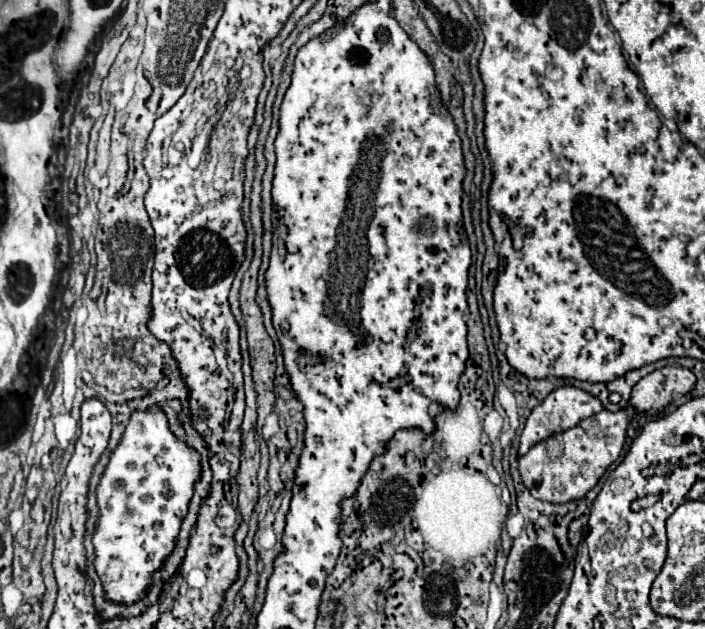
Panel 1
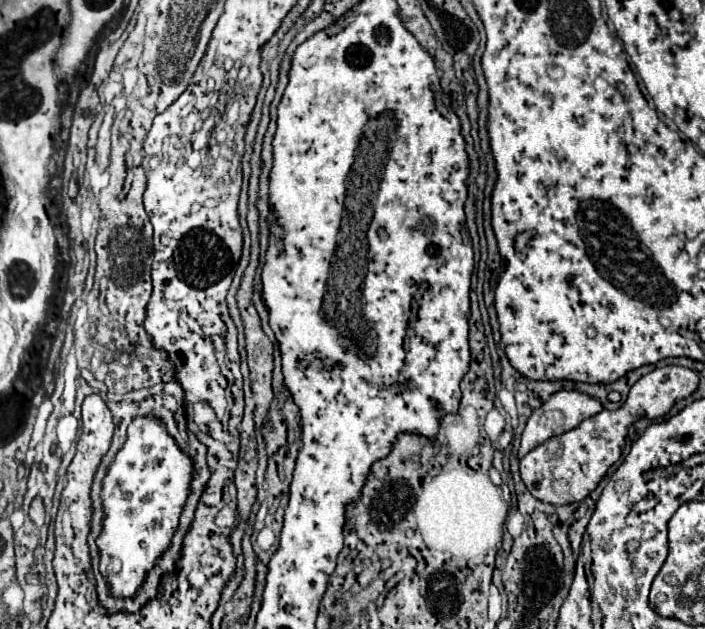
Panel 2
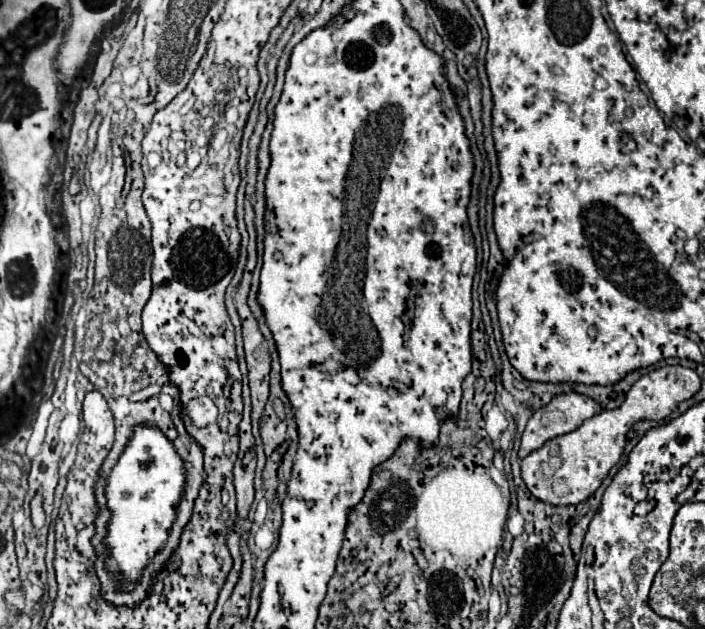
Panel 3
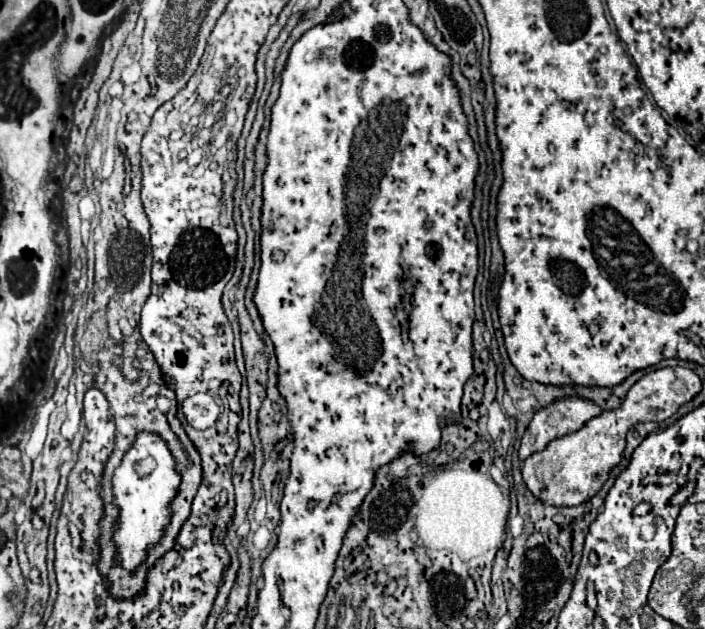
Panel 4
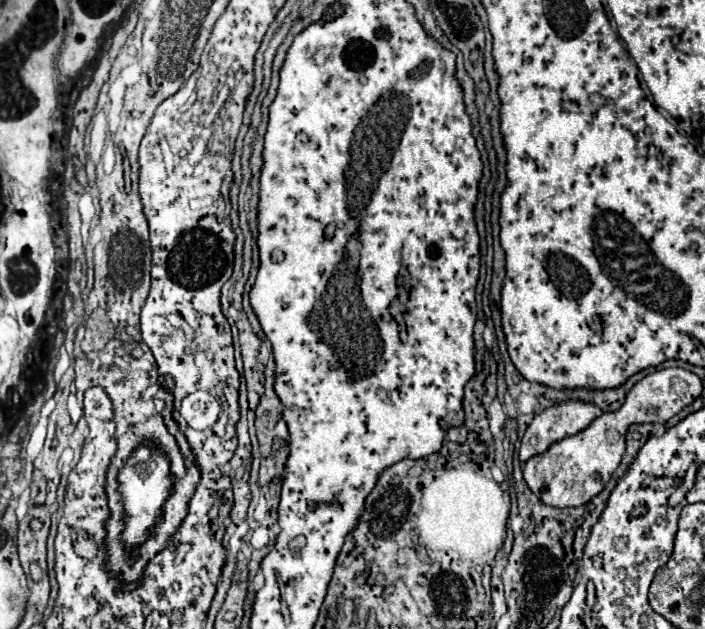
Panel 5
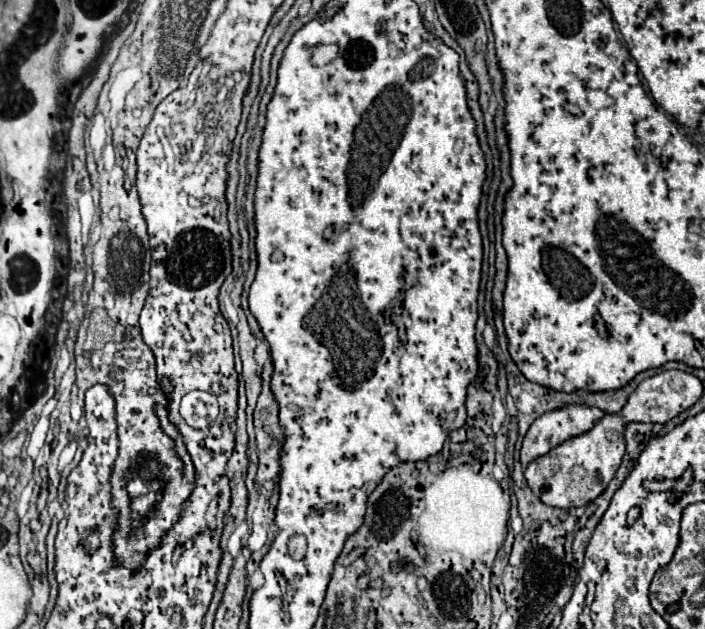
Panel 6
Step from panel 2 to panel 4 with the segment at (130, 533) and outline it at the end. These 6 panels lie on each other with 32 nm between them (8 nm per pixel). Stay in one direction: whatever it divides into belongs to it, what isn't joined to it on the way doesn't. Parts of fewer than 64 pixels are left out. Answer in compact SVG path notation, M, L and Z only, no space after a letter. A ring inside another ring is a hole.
M138 434L134 446L124 454L122 464L114 472L114 504L120 508L114 540L118 544L120 564L134 570L146 556L146 548L158 544L162 528L168 524L168 504L178 492L180 474L174 470L174 458L166 442L152 434Z

